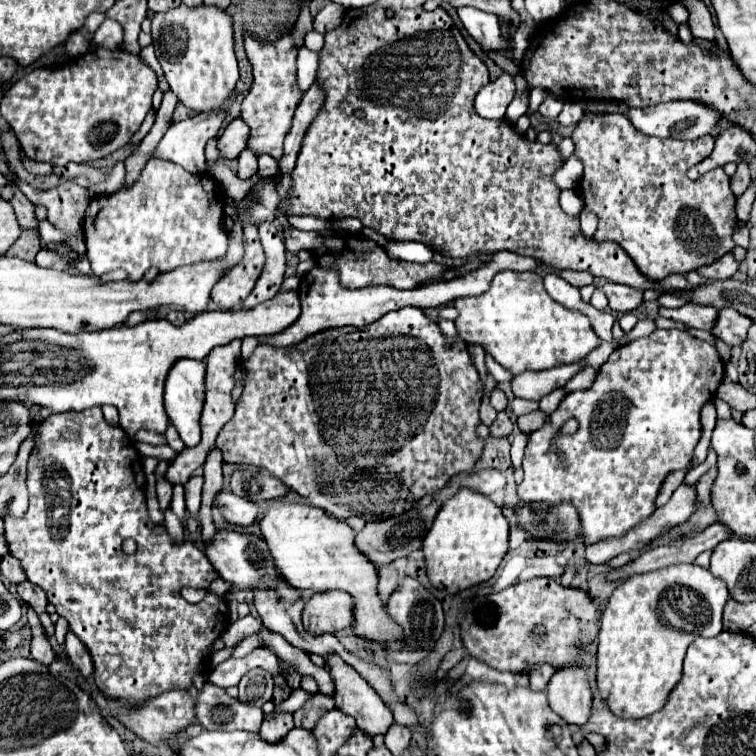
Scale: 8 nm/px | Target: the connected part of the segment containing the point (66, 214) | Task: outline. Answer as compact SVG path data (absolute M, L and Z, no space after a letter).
M15 177L15 181L33 205L43 205L47 209L47 213L49 213L47 221L55 229L59 229L67 235L65 243L77 253L77 257L85 255L85 243L79 235L79 229L81 229L81 223L83 223L85 207L91 199L89 193L73 181L65 181L59 187L49 189L49 191L33 189L25 183L21 183L17 177Z

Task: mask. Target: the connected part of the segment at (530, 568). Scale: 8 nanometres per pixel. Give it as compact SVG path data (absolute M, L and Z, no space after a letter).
M541 557L541 559L527 559L527 567L519 575L519 581L531 579L531 577L559 577L563 571L555 563L553 557Z

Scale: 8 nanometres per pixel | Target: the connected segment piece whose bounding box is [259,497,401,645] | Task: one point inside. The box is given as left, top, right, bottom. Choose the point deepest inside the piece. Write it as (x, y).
(313, 551)

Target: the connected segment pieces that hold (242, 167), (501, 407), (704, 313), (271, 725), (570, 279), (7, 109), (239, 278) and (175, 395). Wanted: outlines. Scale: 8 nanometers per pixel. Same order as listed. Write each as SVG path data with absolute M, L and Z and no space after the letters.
M245 147L245 149L241 151L241 155L239 155L237 175L239 175L239 179L249 179L249 177L253 177L255 173L257 173L257 155L255 155L249 147Z
M495 387L493 391L491 391L491 405L497 409L497 411L505 411L505 407L507 407L507 397L505 397L505 393L499 389L499 387Z
M685 303L679 309L659 309L659 315L665 319L673 319L679 323L685 323L693 329L705 329L709 331L717 319L717 309L709 305L697 305L697 303Z
M281 713L281 715L273 715L271 719L265 719L263 725L261 725L259 735L261 735L267 743L277 743L277 741L281 741L291 729L293 729L293 715L291 715L291 713Z
M559 271L559 275L567 283L571 283L573 287L583 287L583 285L593 283L593 275L591 273L583 273L583 271Z
M95 49L83 57L73 59L61 67L33 69L19 79L1 99L1 115L15 131L23 153L33 161L45 161L51 165L67 165L69 161L87 163L125 147L139 131L147 111L151 109L151 97L157 89L155 71L133 53L123 49Z
M247 225L243 229L243 247L245 247L243 261L237 267L233 267L211 291L211 299L221 311L241 309L241 303L253 291L265 267L265 253L255 225Z
M177 359L173 367L169 369L169 375L165 381L165 411L187 447L195 447L201 439L199 415L201 415L203 399L205 399L203 381L205 381L205 363L195 361L195 359Z

